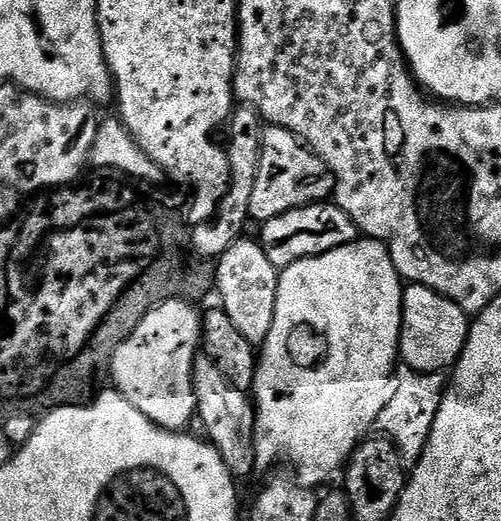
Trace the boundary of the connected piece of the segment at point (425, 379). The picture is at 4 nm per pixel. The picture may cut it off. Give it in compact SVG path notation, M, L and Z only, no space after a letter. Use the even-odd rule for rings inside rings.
M404 371L404 376L398 377L393 391L387 397L385 410L375 419L374 427L380 428L382 435L395 445L398 455L404 461L414 462L421 458L425 446L429 442L429 434L433 430L433 422L437 418L437 410L443 401L445 391L445 376L440 372Z

